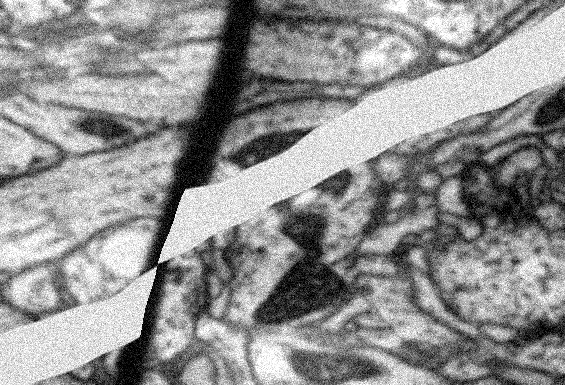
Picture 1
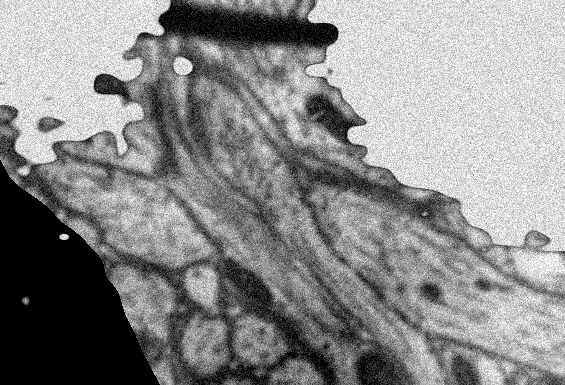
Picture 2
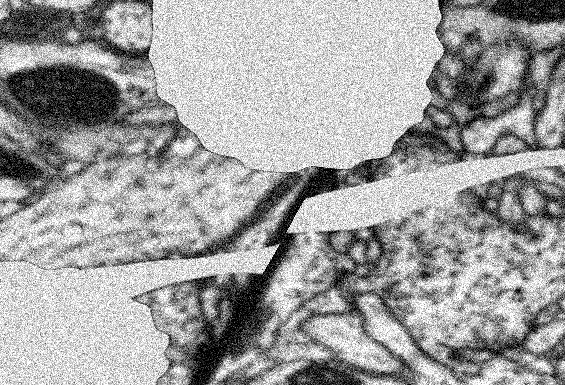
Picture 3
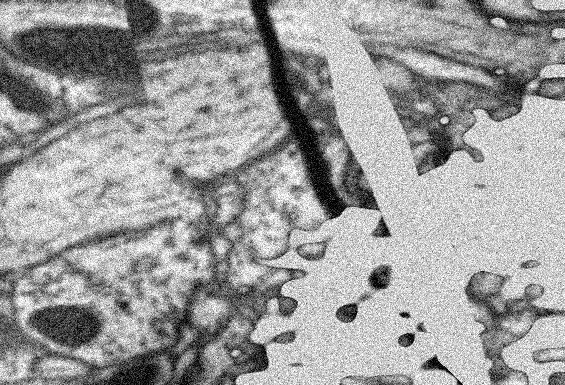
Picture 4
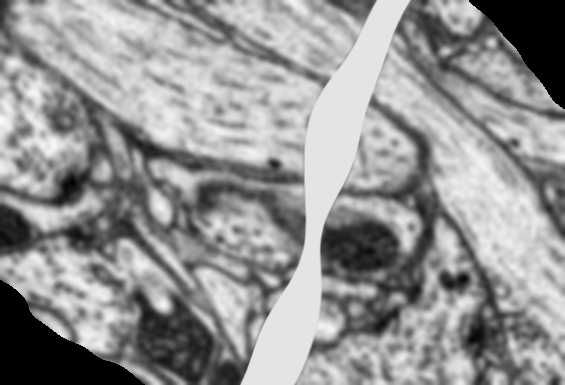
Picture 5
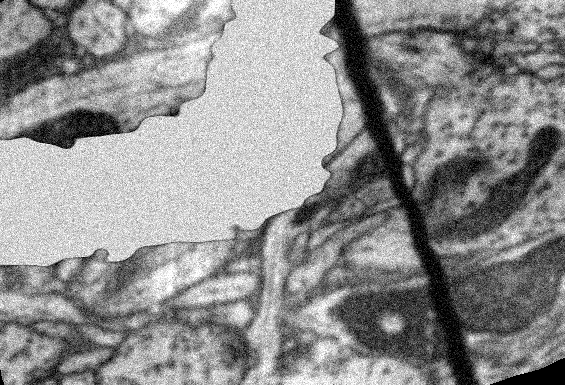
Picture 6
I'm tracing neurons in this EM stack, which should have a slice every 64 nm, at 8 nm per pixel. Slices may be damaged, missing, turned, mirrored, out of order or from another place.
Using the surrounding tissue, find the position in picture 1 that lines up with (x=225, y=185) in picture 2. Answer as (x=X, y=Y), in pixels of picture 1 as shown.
(x=328, y=22)

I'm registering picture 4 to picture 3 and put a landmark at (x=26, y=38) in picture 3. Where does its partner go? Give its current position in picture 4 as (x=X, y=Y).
(x=59, y=2)

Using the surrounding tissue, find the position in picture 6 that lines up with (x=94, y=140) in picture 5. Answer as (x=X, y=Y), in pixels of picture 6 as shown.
(x=221, y=310)

